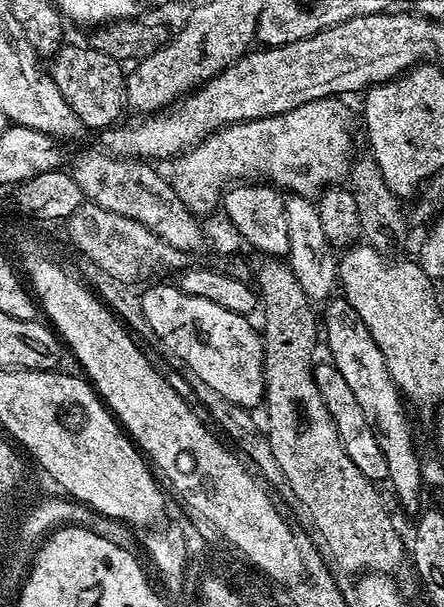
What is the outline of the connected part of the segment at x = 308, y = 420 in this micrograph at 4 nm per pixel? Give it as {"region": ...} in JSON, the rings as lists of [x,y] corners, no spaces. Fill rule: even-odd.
{"region":[[[262,257],[258,263],[258,283],[256,290],[261,302],[266,307],[266,320],[260,323],[260,334],[264,348],[266,365],[266,423],[270,426],[268,438],[272,445],[274,463],[282,470],[290,491],[302,502],[304,510],[310,514],[314,527],[318,530],[317,538],[324,544],[325,550],[335,555],[346,567],[370,567],[366,569],[390,569],[398,567],[402,558],[407,558],[408,547],[402,544],[390,515],[386,512],[386,503],[377,491],[375,480],[364,477],[356,465],[352,465],[352,457],[344,453],[344,445],[340,441],[340,433],[332,421],[332,413],[328,413],[328,405],[324,405],[324,397],[314,380],[314,338],[319,338],[320,323],[314,320],[315,308],[300,287],[292,268],[282,257]]]}

